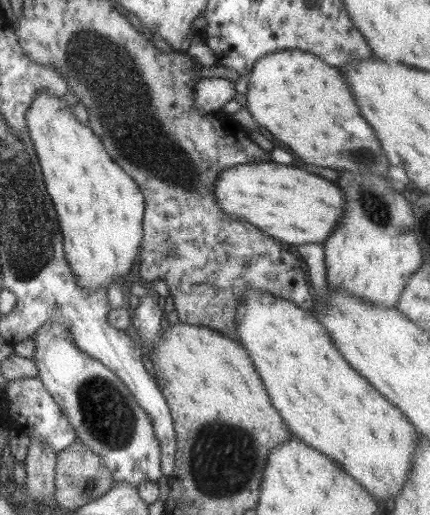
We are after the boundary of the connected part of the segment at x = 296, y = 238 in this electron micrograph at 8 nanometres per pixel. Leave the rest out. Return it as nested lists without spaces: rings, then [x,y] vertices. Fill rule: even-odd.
[[[259,162],[223,169],[215,179],[217,206],[235,220],[245,220],[288,248],[303,243],[322,244],[343,215],[339,187],[316,174],[277,163]]]

